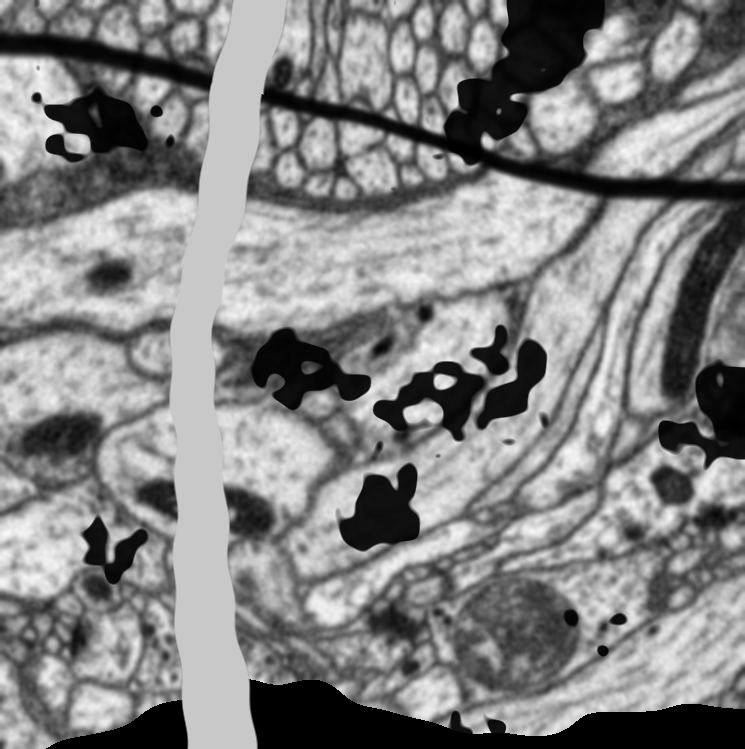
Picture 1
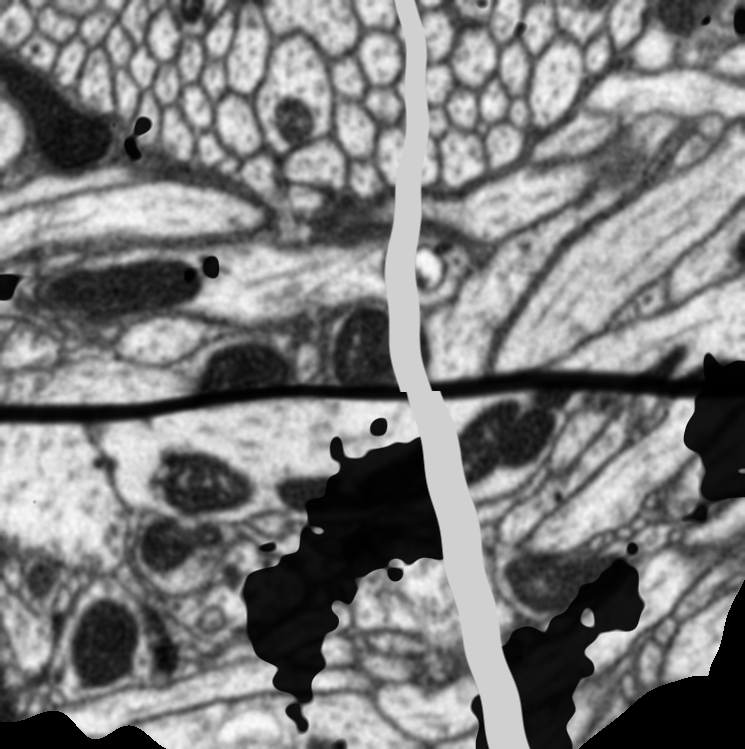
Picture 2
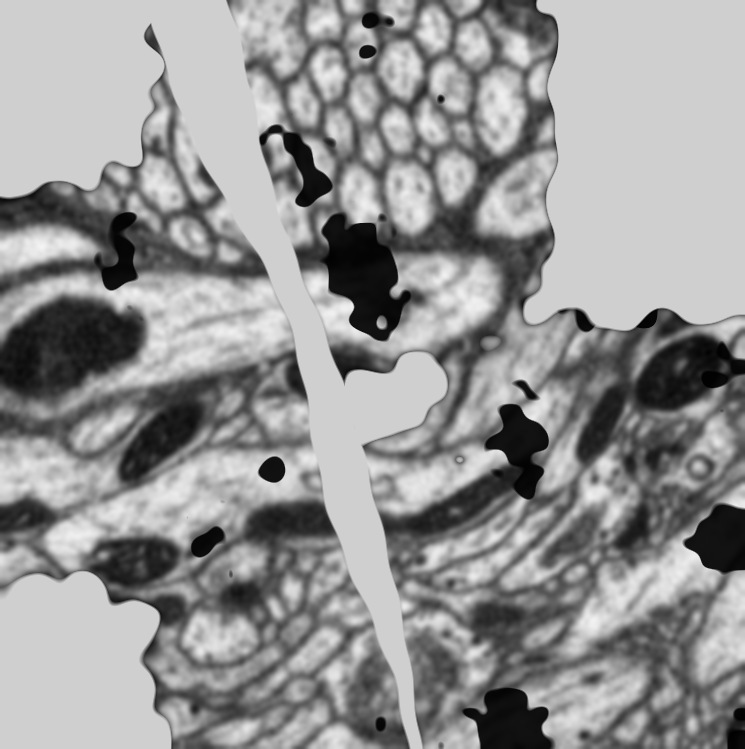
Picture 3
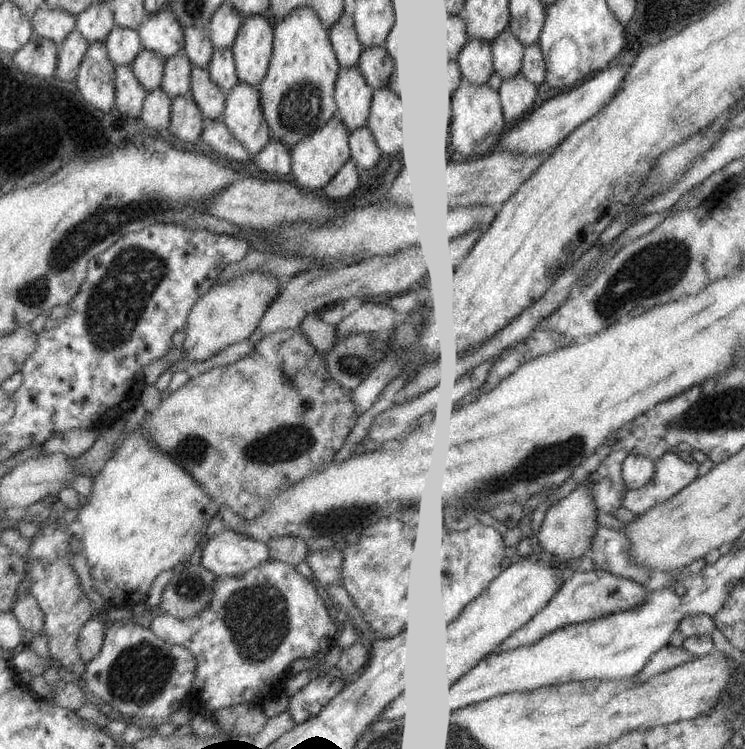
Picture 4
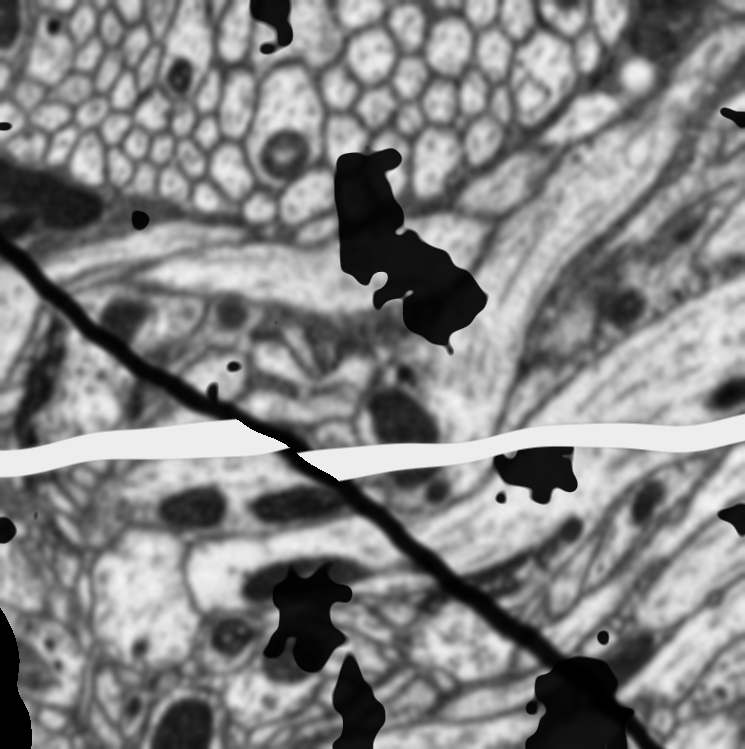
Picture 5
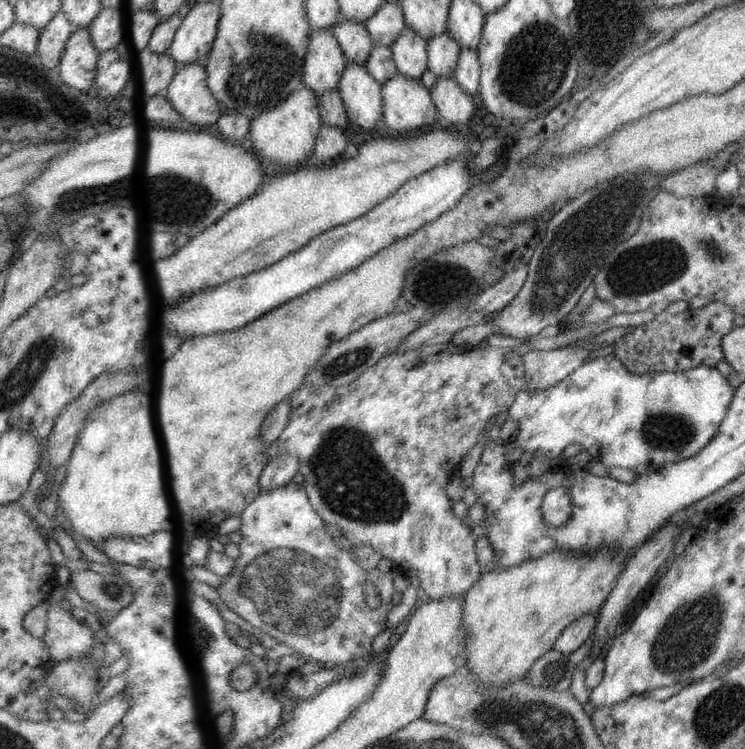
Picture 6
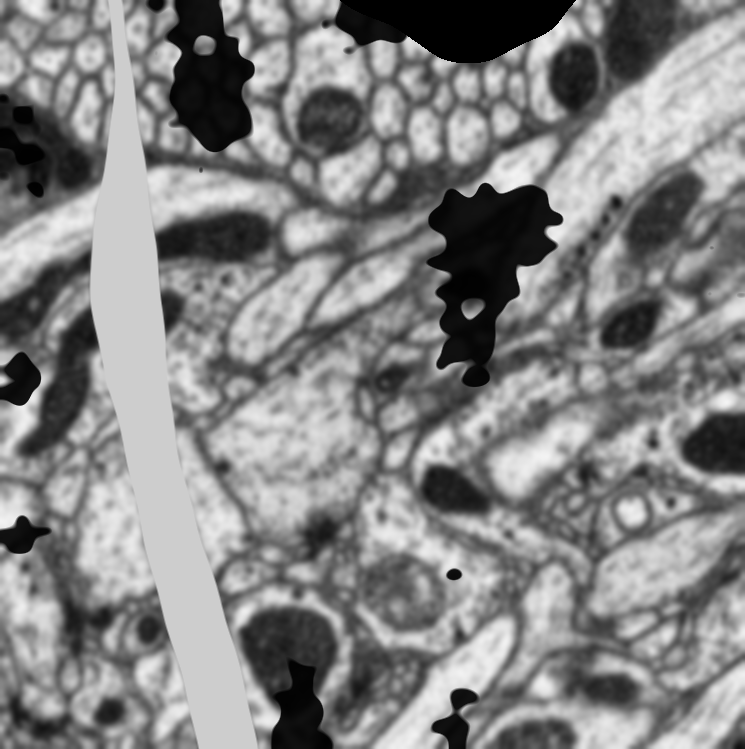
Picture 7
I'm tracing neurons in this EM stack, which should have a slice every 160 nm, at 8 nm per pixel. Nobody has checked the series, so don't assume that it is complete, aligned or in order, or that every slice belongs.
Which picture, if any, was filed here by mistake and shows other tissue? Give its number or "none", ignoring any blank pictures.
none

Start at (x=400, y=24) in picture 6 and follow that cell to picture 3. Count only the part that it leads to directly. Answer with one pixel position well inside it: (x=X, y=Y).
(x=364, y=95)

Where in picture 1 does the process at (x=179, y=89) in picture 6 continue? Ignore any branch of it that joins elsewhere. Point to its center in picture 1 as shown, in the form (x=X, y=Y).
(x=318, y=143)

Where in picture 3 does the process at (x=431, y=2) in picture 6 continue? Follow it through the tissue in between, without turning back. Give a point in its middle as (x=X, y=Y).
(x=401, y=67)

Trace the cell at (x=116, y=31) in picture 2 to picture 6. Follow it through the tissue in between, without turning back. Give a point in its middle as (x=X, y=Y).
(x=109, y=26)

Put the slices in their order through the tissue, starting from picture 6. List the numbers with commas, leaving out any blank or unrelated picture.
6, 7, 4, 5, 2, 3, 1

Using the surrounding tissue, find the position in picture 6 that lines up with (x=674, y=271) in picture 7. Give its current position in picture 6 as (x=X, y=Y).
(x=620, y=262)

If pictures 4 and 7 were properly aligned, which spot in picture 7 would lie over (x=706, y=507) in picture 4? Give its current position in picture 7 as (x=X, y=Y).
(x=690, y=538)

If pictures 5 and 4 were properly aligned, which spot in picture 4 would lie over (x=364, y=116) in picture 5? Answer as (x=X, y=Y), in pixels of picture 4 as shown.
(x=369, y=92)

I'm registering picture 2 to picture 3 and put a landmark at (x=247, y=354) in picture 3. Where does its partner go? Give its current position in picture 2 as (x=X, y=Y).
(x=302, y=320)

